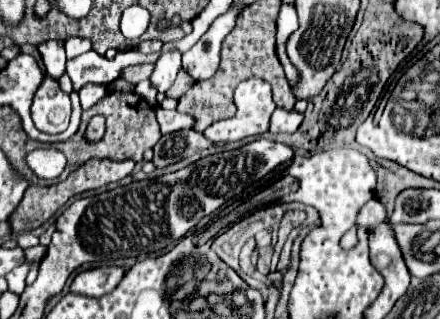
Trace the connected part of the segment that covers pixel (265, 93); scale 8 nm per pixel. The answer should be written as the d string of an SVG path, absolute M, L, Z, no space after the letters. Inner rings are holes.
M261 78L243 80L235 88L235 106L237 114L233 118L219 120L203 132L211 142L231 142L265 134L269 118L277 108L271 98L271 86Z

